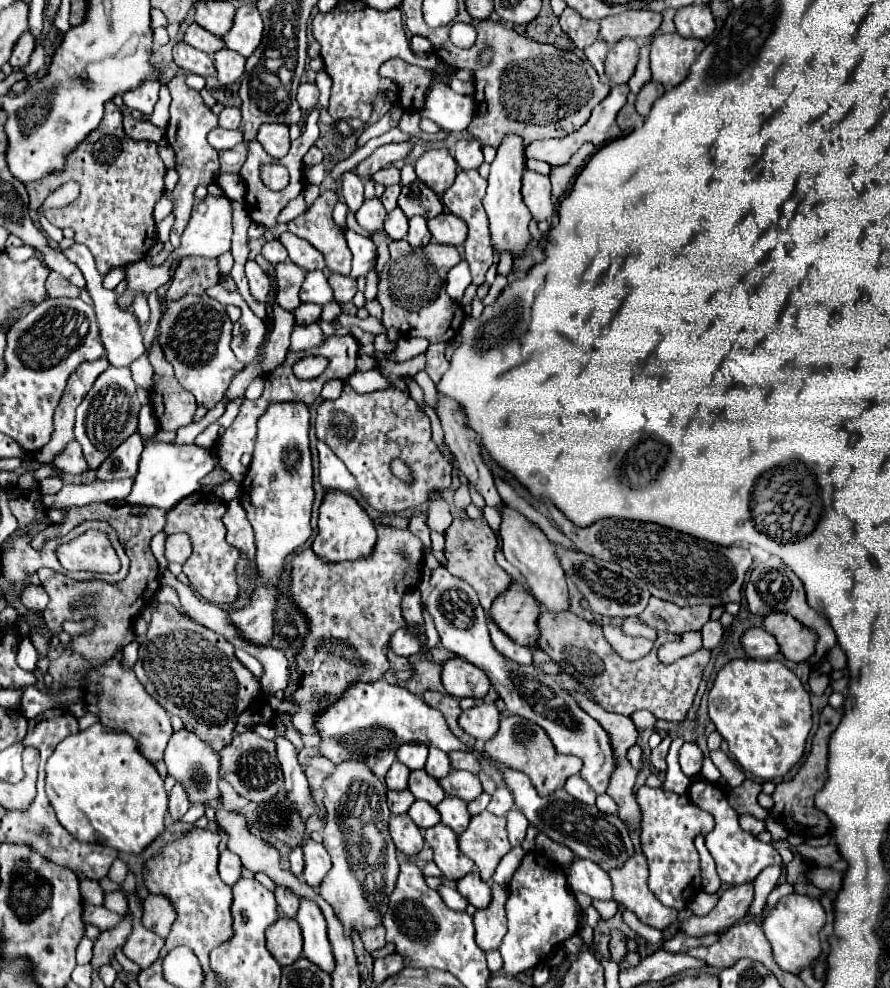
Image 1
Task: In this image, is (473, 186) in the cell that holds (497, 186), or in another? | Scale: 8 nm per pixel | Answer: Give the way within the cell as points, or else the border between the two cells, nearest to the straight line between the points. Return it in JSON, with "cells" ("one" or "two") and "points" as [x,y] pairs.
{"cells":"two","points":[[487,180],[487,188],[485,196],[482,198],[482,204],[489,218],[491,243],[494,250]]}

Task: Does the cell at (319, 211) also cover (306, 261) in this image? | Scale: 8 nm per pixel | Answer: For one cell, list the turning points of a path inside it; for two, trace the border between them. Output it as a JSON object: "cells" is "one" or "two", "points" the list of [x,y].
{"cells":"two","points":[[288,231],[290,231],[292,234],[295,234],[299,239],[307,240],[314,248],[317,248],[325,258],[326,267]]}

